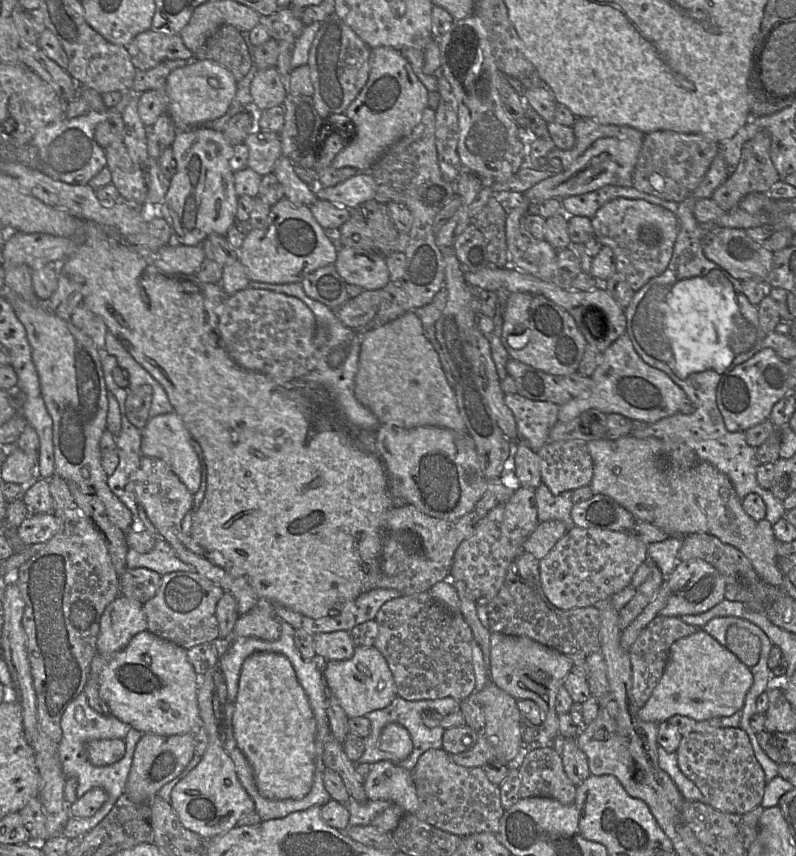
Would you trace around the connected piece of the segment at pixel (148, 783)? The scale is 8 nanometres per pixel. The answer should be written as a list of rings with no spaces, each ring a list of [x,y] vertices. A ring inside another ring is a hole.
[[[145,733],[138,742],[125,793],[136,803],[148,803],[166,783],[178,776],[195,754],[195,734],[157,735]]]

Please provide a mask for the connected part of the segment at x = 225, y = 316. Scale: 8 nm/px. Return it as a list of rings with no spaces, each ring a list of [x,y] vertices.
[[[247,287],[227,296],[218,315],[217,334],[230,358],[240,367],[267,374],[280,380],[301,380],[317,365],[313,337],[315,316],[298,298],[265,289]]]

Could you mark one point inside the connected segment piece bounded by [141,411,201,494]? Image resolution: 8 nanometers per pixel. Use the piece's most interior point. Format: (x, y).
(165, 436)

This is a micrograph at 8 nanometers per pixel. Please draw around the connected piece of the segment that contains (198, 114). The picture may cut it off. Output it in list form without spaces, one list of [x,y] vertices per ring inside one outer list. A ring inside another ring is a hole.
[[[205,59],[173,70],[167,78],[166,88],[171,100],[172,119],[177,121],[178,117],[187,125],[193,125],[222,117],[228,111],[236,95],[237,81],[227,68],[212,60]]]

